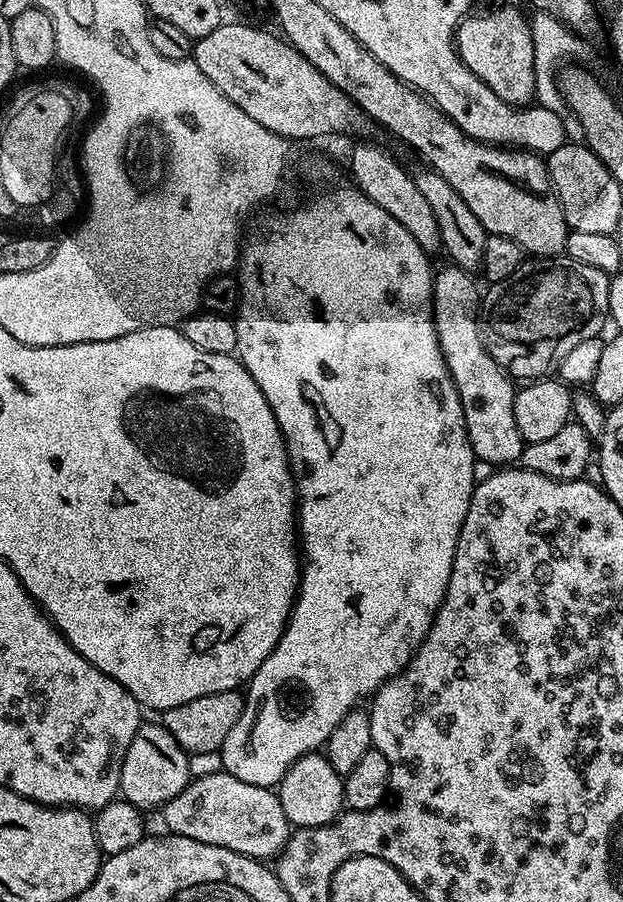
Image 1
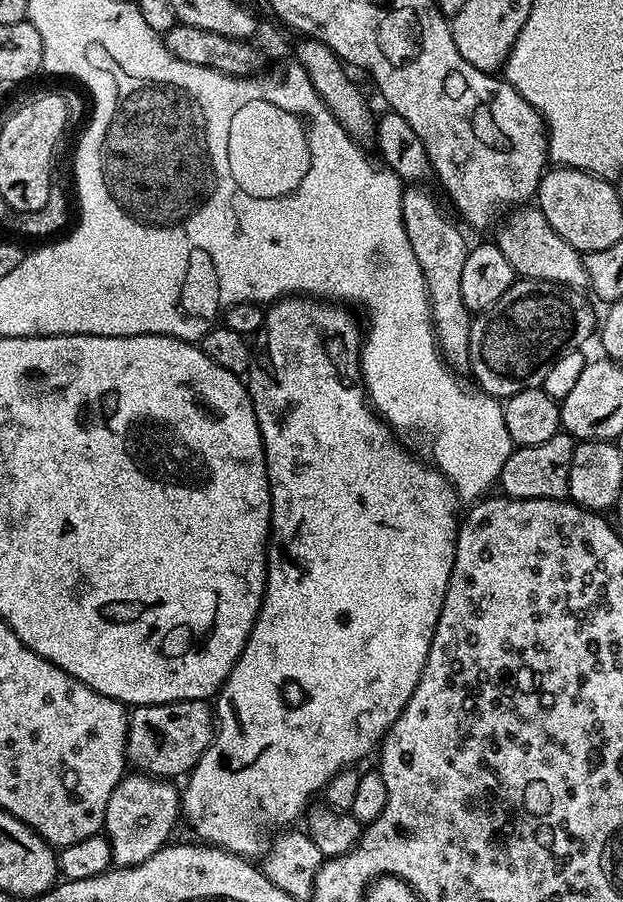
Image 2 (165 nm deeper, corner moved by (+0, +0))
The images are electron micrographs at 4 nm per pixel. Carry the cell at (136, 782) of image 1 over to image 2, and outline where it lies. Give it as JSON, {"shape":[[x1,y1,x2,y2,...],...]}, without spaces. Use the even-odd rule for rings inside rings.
{"shape":[[125,774,118,786,114,786,114,794,110,794,110,802,106,802,102,832,110,842,110,854,115,867,138,866,138,862,146,862,146,858,169,843,171,836,168,835,175,830,176,819,179,821,182,816,182,792,172,784,175,783,155,776]]}

